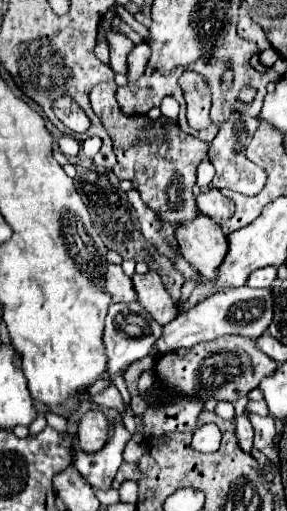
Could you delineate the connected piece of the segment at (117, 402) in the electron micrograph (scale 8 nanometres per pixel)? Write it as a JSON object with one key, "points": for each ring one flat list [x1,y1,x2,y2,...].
{"points":[[114,384,96,395,85,396,85,398,89,400,89,404,91,404,91,406,107,406,107,408,111,408,111,410,117,410,119,414,123,414,123,412,125,412,123,398,121,398,121,394,119,394,119,390,117,390,117,386]]}

